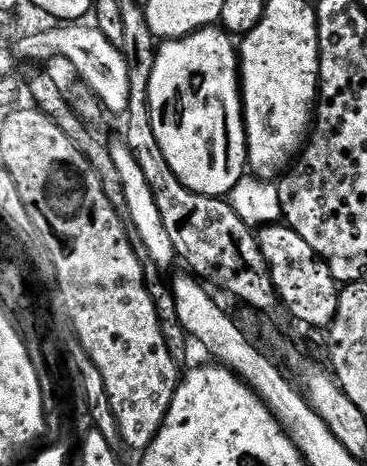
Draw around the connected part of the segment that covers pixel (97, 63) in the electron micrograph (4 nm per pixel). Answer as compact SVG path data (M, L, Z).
M75 21L70 25L55 25L52 31L27 35L19 43L19 55L23 59L51 59L54 55L60 55L67 59L69 66L75 67L84 85L103 102L105 110L119 117L126 116L129 109L129 65L122 50L113 45L95 25L83 26L87 25Z

